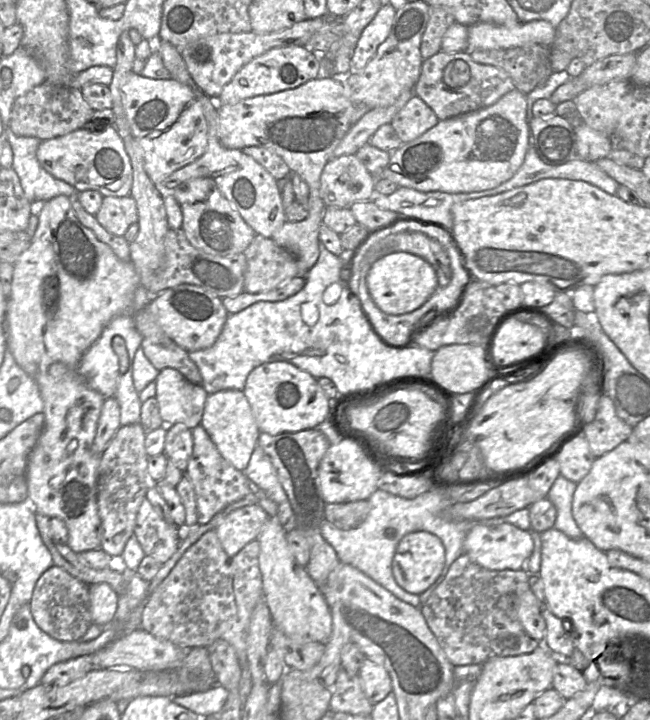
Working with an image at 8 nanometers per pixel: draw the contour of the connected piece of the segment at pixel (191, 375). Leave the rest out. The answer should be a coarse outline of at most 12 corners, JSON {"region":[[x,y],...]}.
{"region":[[143,338],[141,348],[156,370],[171,368],[190,383],[202,378],[188,352]]}

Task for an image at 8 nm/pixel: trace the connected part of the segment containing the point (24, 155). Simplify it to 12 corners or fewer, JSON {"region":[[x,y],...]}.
{"region":[[9,125],[12,168],[30,203],[77,192],[40,165],[39,138],[18,136]]}

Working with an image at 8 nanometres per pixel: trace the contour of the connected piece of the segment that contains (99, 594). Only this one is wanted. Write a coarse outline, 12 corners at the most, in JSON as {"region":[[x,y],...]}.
{"region":[[107,584],[89,585],[93,624],[109,626],[118,608]]}

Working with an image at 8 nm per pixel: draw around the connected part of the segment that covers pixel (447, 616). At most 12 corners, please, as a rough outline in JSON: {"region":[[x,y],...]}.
{"region":[[462,554],[421,609],[454,666],[542,642],[498,607],[524,570]]}

